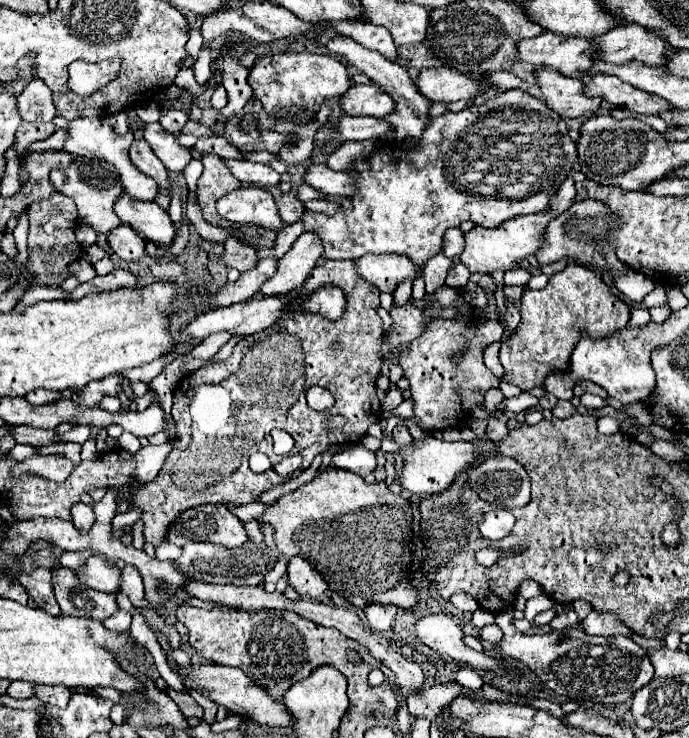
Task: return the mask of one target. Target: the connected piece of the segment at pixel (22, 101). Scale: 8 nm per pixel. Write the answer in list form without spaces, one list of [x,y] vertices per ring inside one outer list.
[[[31,80],[25,90],[17,98],[18,111],[21,118],[27,122],[50,122],[56,117],[53,92],[49,90],[43,80]]]

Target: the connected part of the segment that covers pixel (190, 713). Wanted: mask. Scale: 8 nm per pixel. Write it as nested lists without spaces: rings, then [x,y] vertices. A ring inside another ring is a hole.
[[[169,688],[169,698],[179,706],[179,710],[183,712],[185,718],[203,718],[203,708],[187,692],[179,694]]]

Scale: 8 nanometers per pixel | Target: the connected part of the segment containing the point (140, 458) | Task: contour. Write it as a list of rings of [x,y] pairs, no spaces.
[[[171,438],[169,442],[161,444],[161,446],[145,446],[141,448],[135,458],[137,458],[137,468],[133,472],[133,476],[139,482],[149,482],[157,478],[157,472],[163,468],[163,462],[167,460],[167,456],[171,454],[171,448],[175,444],[175,438]]]

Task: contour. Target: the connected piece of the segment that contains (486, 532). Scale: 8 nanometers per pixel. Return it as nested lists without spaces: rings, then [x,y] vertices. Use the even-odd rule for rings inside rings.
[[[491,510],[491,512],[483,514],[477,528],[479,528],[481,538],[501,540],[511,532],[513,524],[515,524],[515,518],[513,518],[511,512],[507,512],[507,510]]]

